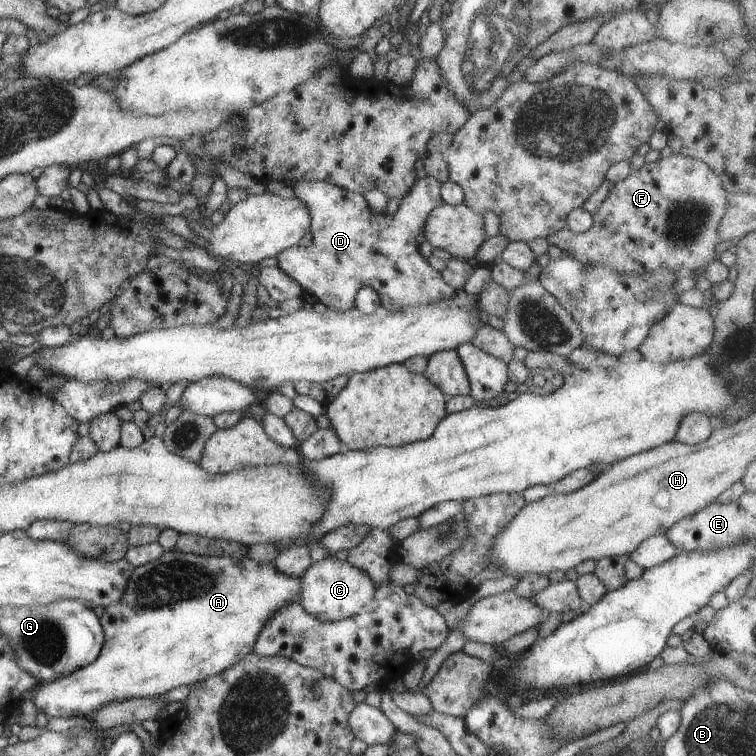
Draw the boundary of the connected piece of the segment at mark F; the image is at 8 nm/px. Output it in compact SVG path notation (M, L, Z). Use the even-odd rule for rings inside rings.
M671 153L652 163L643 162L640 167L633 168L624 180L613 183L600 206L591 212L593 224L585 232L573 234L563 228L555 230L546 239L533 238L526 243L535 256L545 254L547 246L557 246L581 264L603 264L627 274L647 274L659 266L667 266L681 277L689 279L694 275L695 288L703 292L711 288L704 272L715 260L715 245L719 243L717 226L725 214L725 193L719 178L703 161Z

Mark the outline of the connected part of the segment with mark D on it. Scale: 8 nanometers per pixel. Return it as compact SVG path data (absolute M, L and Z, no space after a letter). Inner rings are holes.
M425 176L411 185L411 188L400 198L399 206L393 214L373 214L365 202L362 194L343 190L328 182L315 181L296 182L292 186L294 196L297 197L305 208L309 210L309 224L311 240L307 246L293 246L283 250L275 258L278 267L288 274L301 286L304 293L313 296L317 306L333 312L343 312L353 307L355 292L361 286L369 286L379 294L380 305L391 312L411 306L423 306L431 302L450 300L455 296L452 289L442 277L440 272L433 270L426 258L421 256L418 246L421 230L425 226L429 210L439 206L443 201L439 195L440 182L435 178Z

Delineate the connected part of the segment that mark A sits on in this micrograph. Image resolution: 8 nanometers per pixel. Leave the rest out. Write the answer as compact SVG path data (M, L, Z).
M165 550L154 561L134 567L127 580L127 590L115 605L103 608L99 618L104 643L99 656L67 676L50 683L39 683L31 692L36 713L50 718L85 716L107 702L129 698L147 698L175 688L201 682L235 664L252 652L255 637L265 622L283 604L299 602L299 578L283 576L272 563L255 562L247 557L199 556Z

